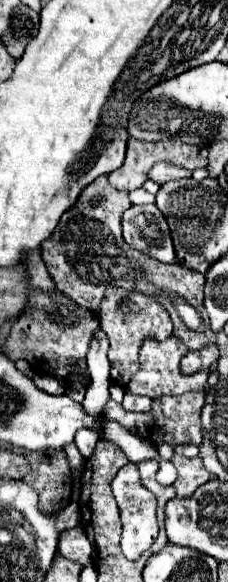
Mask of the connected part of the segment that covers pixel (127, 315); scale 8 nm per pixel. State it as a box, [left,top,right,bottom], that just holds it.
[100,288,172,386]

